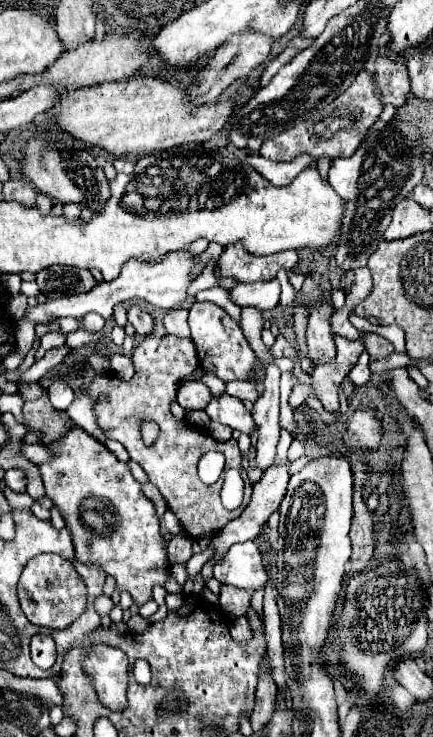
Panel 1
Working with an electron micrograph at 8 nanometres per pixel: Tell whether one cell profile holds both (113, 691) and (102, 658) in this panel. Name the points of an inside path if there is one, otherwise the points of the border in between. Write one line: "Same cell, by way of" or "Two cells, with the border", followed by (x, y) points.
Same cell, by way of (103, 675)

